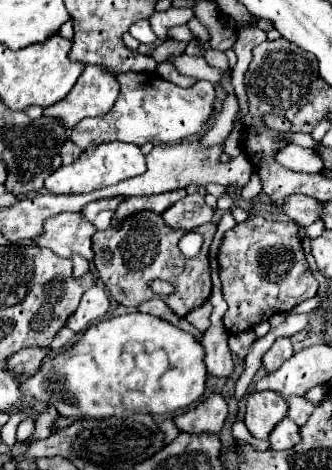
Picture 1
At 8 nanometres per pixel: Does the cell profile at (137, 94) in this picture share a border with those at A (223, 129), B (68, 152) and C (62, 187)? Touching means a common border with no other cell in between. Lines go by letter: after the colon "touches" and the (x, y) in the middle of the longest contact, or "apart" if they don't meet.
A: touches (208, 126)
B: touches (74, 142)
C: touches (113, 141)

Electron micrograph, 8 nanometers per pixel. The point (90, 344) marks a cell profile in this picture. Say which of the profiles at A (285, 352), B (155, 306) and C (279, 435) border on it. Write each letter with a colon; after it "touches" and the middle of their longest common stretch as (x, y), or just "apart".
A: apart
B: touches (170, 323)
C: apart

